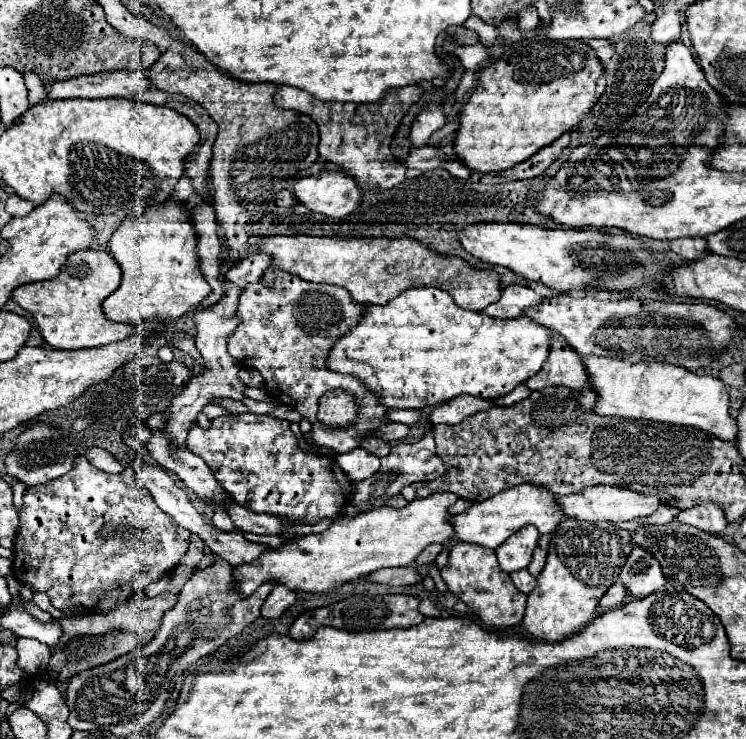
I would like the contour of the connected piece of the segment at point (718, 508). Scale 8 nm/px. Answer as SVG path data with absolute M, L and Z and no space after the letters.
M712 500L702 502L694 508L680 510L680 514L674 520L682 522L682 524L690 524L698 530L708 532L708 534L720 534L728 526L724 506L718 502L712 502Z

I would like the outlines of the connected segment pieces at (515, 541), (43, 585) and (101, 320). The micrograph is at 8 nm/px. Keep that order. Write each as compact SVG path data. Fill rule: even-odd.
M524 526L516 534L512 534L506 542L502 542L496 548L500 568L508 574L522 570L522 568L528 568L532 554L534 554L534 548L538 544L538 538L540 538L540 534L534 526Z
M84 456L74 460L74 468L46 484L30 486L24 492L20 514L20 530L14 538L12 572L20 584L34 592L48 594L50 602L58 610L66 610L68 616L80 614L106 614L124 602L130 592L138 594L160 578L168 576L184 558L188 550L190 532L174 522L174 518L162 512L148 488L136 480L134 464L126 464L122 474L108 474L92 466Z
M80 250L68 258L68 262L60 268L60 274L52 280L30 282L12 292L12 300L34 314L36 324L44 340L58 350L82 350L106 346L112 342L126 340L134 334L146 334L148 338L158 338L160 332L174 332L174 326L166 326L160 320L148 320L142 326L118 324L110 322L104 316L102 302L120 286L122 270L118 262L106 250Z

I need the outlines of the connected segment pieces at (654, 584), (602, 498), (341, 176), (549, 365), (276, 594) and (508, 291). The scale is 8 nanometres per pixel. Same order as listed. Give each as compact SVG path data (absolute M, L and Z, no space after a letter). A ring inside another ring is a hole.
M640 546L630 552L620 572L620 580L628 588L628 594L636 598L646 598L666 584L660 562Z
M596 486L596 488L584 490L580 494L558 496L558 504L562 504L564 514L570 518L578 518L578 520L586 520L586 522L600 522L600 520L624 522L624 520L632 520L638 516L650 516L660 506L660 498L638 494L630 488L620 488L620 486Z
M322 172L318 176L300 178L294 186L294 196L312 212L320 212L330 218L344 218L362 202L362 190L358 182L346 172Z
M556 334L552 338L550 356L540 368L532 380L526 380L526 386L530 390L540 390L544 386L568 386L572 390L582 390L590 386L590 376L586 372L586 366L576 350L568 346L566 340Z
M276 584L262 606L262 616L264 618L278 618L288 606L292 606L294 600L296 600L296 592L292 592L284 584Z
M512 284L512 286L506 286L502 290L502 298L498 302L490 304L488 308L484 308L484 312L494 318L516 318L526 308L536 306L542 300L544 298L540 294L536 294L532 288L522 286L522 284Z

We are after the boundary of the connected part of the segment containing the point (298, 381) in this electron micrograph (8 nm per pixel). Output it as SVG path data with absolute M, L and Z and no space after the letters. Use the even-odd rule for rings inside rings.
M278 270L274 286L268 286L264 280L260 280L242 290L238 302L238 316L242 322L228 338L230 356L236 358L240 366L256 368L264 376L264 388L268 396L276 402L296 408L300 416L312 424L312 444L326 446L336 454L358 448L362 442L372 438L378 428L390 424L390 408L386 408L378 394L366 388L360 378L326 368L332 346L348 332L348 328L360 322L360 316L366 314L366 308L366 304L354 302L348 290L342 286L316 284ZM332 388L344 388L352 392L362 406L354 426L348 430L328 430L316 418L318 398Z

